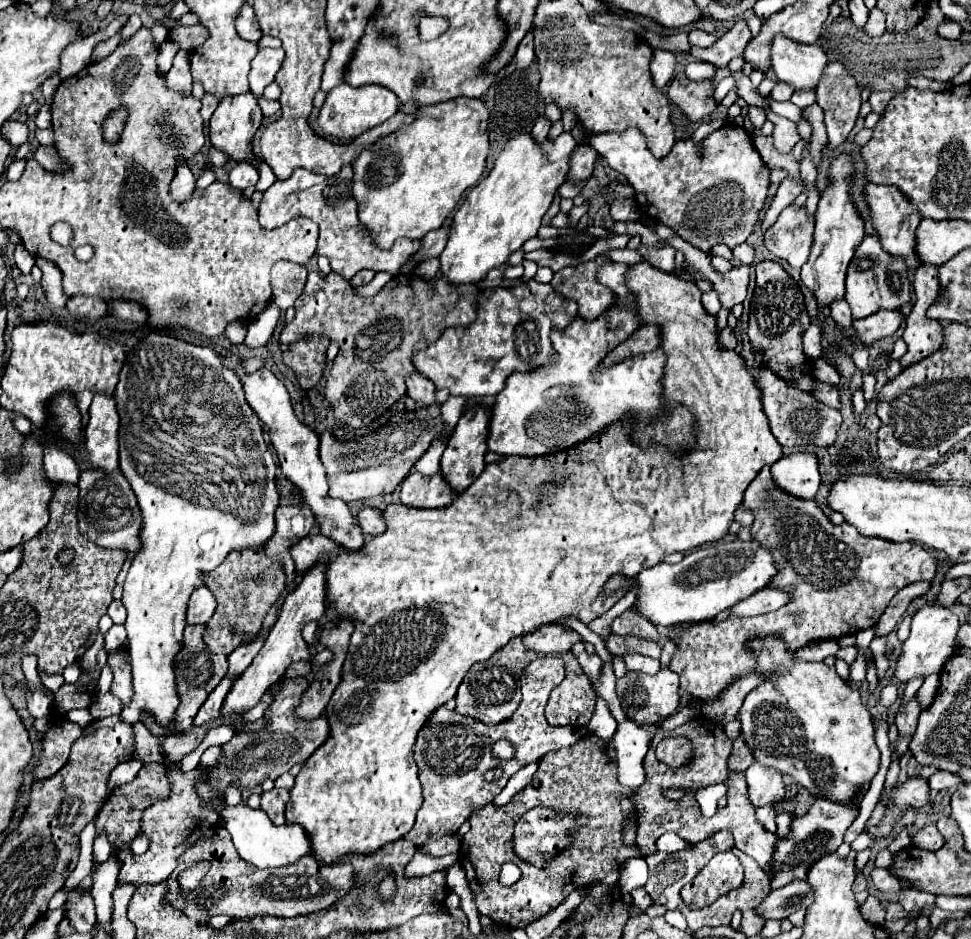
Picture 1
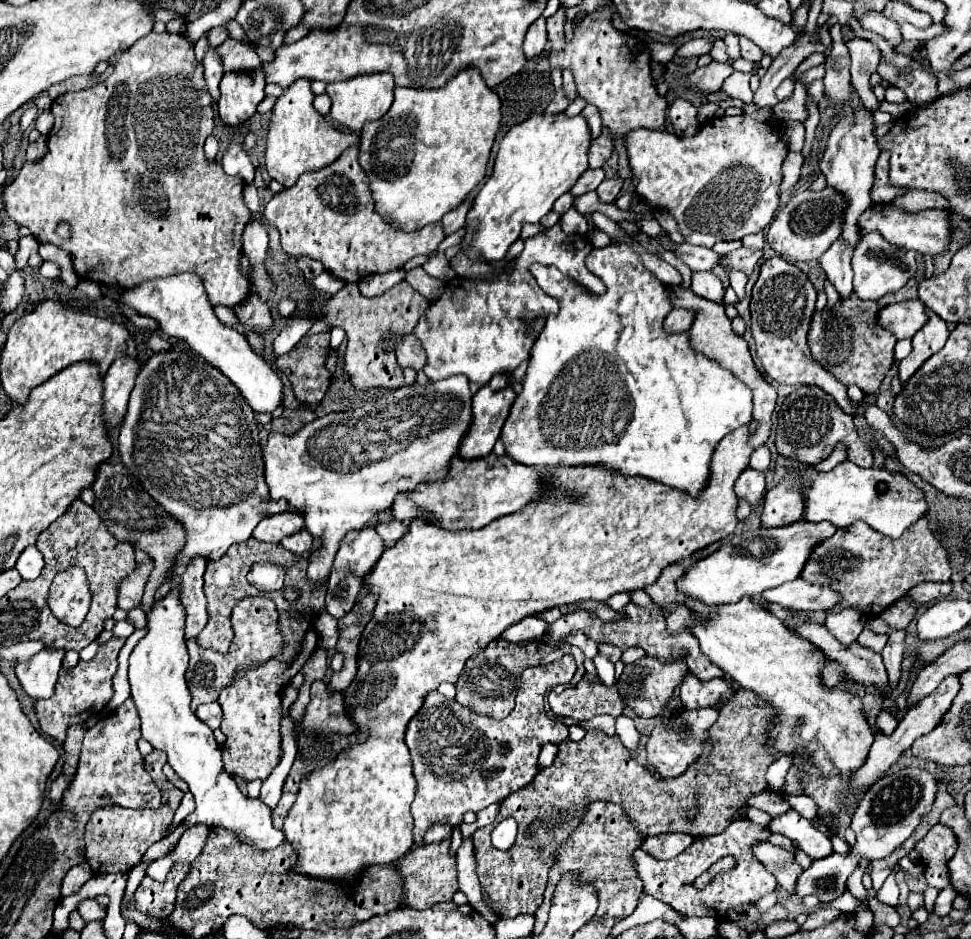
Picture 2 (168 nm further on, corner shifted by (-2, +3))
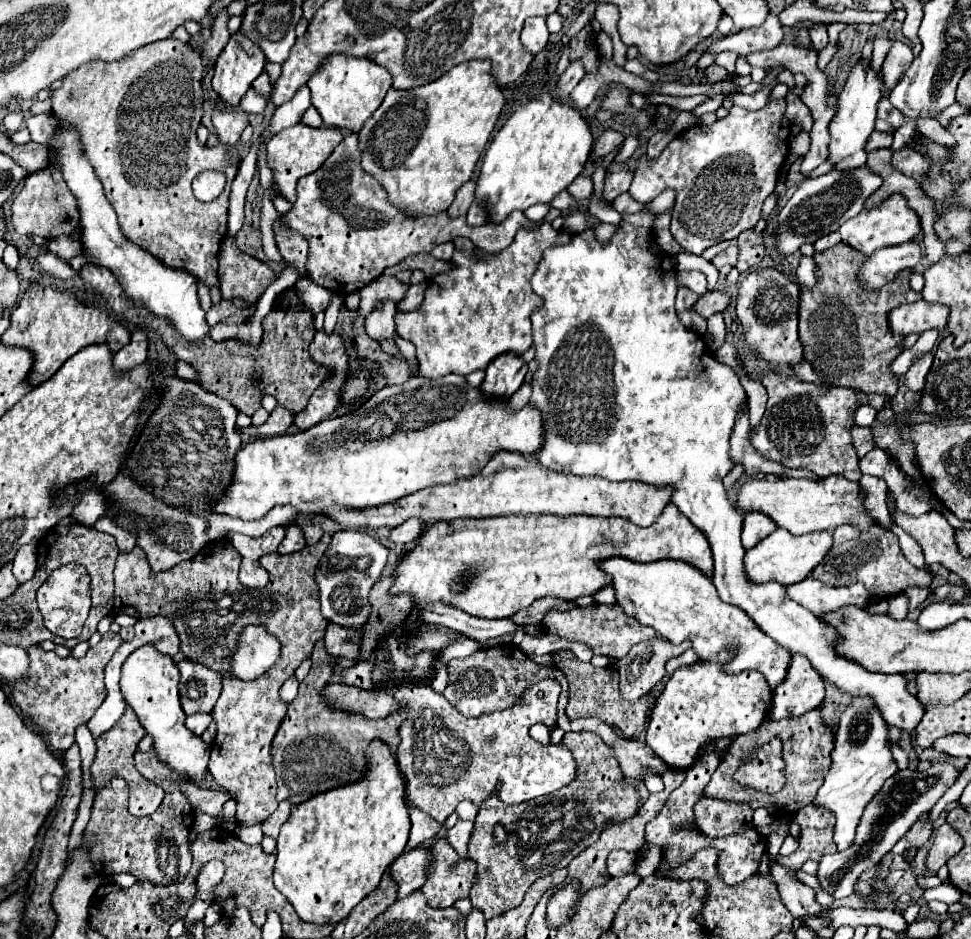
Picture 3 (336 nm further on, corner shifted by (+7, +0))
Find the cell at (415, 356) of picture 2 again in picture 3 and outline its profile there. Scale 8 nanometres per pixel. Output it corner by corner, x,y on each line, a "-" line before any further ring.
380,302
368,316
366,316
366,334
374,340
394,340
396,330
394,330
394,314
396,314
396,304
394,302

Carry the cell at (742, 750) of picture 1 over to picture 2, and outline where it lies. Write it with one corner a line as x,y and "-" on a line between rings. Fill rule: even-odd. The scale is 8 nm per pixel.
737,689
735,697
725,703
719,709
719,719
713,727
707,729
707,739
703,741
703,755
687,767
687,771
681,777
675,779
657,779
648,769
639,765
631,757
631,753
623,747
619,741
619,735
605,735
603,731
587,731
587,735
577,743
577,741
563,741
559,745
559,753
553,761
553,765
545,767
539,771
539,775
523,787
523,791
515,791
515,795
509,795
501,803
499,817
487,825
475,831
473,835
473,845
475,845
475,859
477,859
477,875
483,891
483,901
487,907
493,909
497,917
517,917
517,915
535,915
539,905
543,903
543,893
547,887
547,873
553,865
555,848
559,841
567,839
569,825
577,825
577,819
581,817
583,805
591,801
611,801
617,803
625,809
627,819
635,823
635,829
641,831
641,835
647,839
651,835
659,833
669,833
669,831
683,831
691,833
695,837
709,837
715,833
721,833
729,823
731,815
747,805
749,795
759,793
765,789
765,771
773,763
773,755
767,755
763,749
763,731
767,727
767,721
771,719
773,711
767,703
759,701
751,691
747,689
-
695,809
697,815
693,819
687,819
687,813
-
515,817
519,825
519,841
513,843
513,847
505,853
493,847
491,843
491,829
495,829
503,819
-
539,817
541,825
533,834
531,839
525,837
525,829
531,825
531,821

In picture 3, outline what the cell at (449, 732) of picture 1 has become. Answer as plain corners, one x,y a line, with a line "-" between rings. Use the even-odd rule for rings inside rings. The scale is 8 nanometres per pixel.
542,680
530,686
522,698
522,704
516,704
508,710
482,714
478,718
462,716
458,710
454,710
454,706
450,706
450,702
442,694
434,692
430,686
404,684
400,688
394,688
392,694
396,700
408,704
408,722
404,722
400,728
402,740
396,750
398,766
406,780
406,802
414,802
420,810
436,818
438,824
444,824
462,800
474,800
474,804
480,806
490,794
496,792
498,782
502,782
502,786
498,788
500,800
504,804
520,804
556,792
576,778
574,756
564,744
542,746
534,742
528,734
532,724
546,724
548,728
556,726
556,702
560,694
560,684
556,680
-
488,736
494,736
494,740
488,742

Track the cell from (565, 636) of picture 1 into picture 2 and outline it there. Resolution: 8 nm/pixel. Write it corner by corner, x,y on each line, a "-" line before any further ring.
631,603
631,605
627,605
627,607
623,609
623,613
625,613
625,619
621,619
621,621
603,623
601,619
597,619
595,615
591,615
591,613
587,613
587,611
575,611
575,613
563,615
563,617
557,619
555,623
551,623
547,635
549,635
555,643
563,643
565,637
567,637
571,631
583,631
583,633
585,633
587,637
591,637
593,641
597,641
597,643
605,641
605,643
617,645
619,649
627,649
627,647
639,645
639,647
645,649
647,655
657,657
657,659
663,659
665,663
675,661
675,659
685,659
685,663
689,665
689,671
691,671
695,677
703,679
703,681
713,679
713,677
725,677
725,673
723,673
719,667
715,667
715,665
703,655
703,651
701,651
697,639
691,635
691,631
683,631
681,635
675,635
675,637
667,635
667,631
665,631
665,613
663,613
663,611
657,611
657,609
641,609
641,607
637,607
635,603

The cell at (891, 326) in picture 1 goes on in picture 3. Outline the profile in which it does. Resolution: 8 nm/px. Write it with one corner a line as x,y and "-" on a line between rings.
924,300
914,304
902,304
890,312
890,326
896,334
922,334
930,328
944,330
950,310
946,306
928,304

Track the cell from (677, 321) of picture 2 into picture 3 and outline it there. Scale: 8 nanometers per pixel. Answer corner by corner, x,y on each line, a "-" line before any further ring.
714,290
714,292
708,292
708,294
700,296
698,302
696,302
696,306
694,306
694,310
700,316
710,318
716,312
724,312
728,308
730,300
732,300
732,294
728,290

